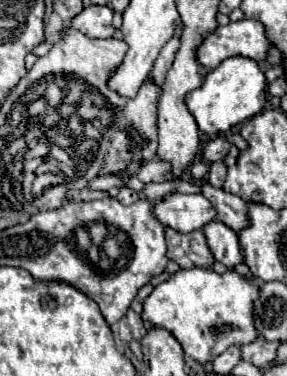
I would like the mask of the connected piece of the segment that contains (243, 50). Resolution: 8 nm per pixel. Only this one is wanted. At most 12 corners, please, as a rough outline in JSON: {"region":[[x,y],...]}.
{"region":[[261,21],[217,27],[197,49],[207,71],[227,57],[265,63]]}

